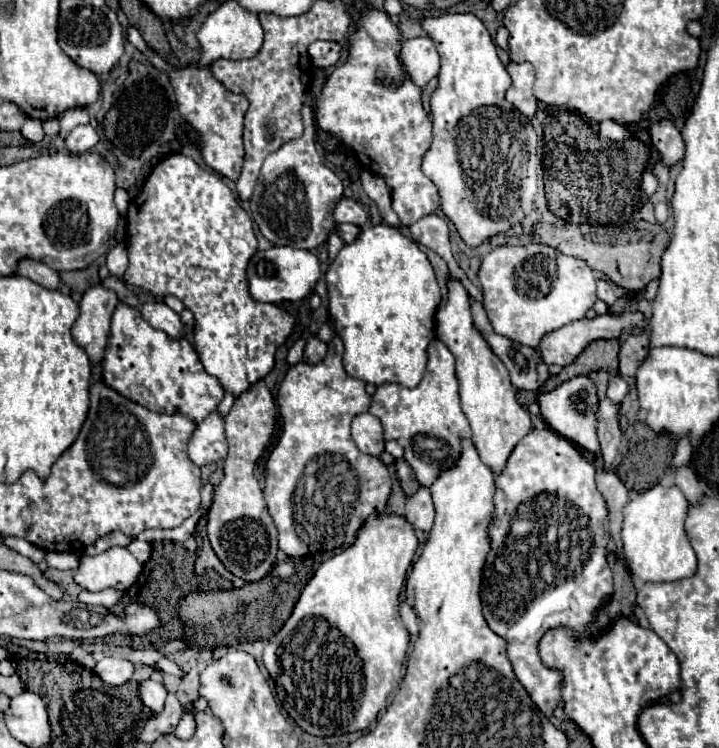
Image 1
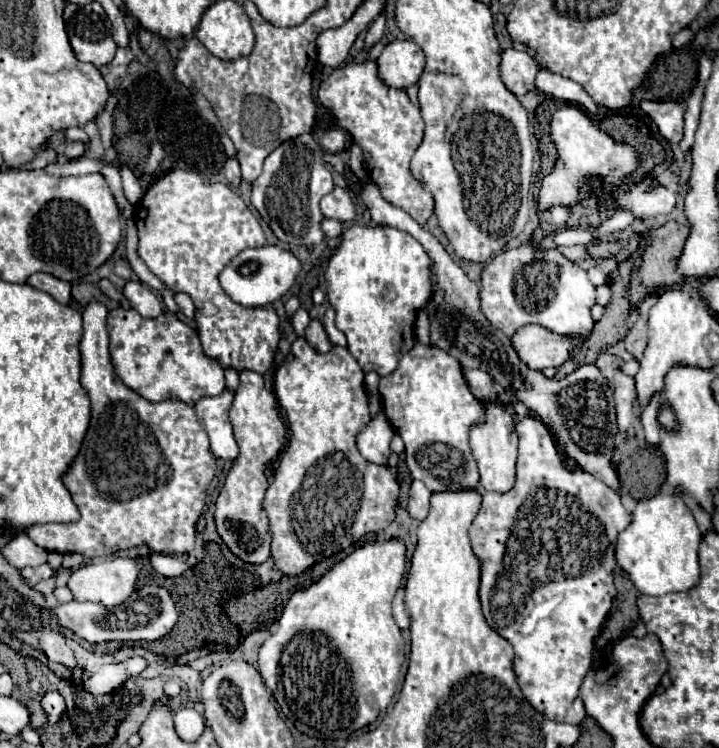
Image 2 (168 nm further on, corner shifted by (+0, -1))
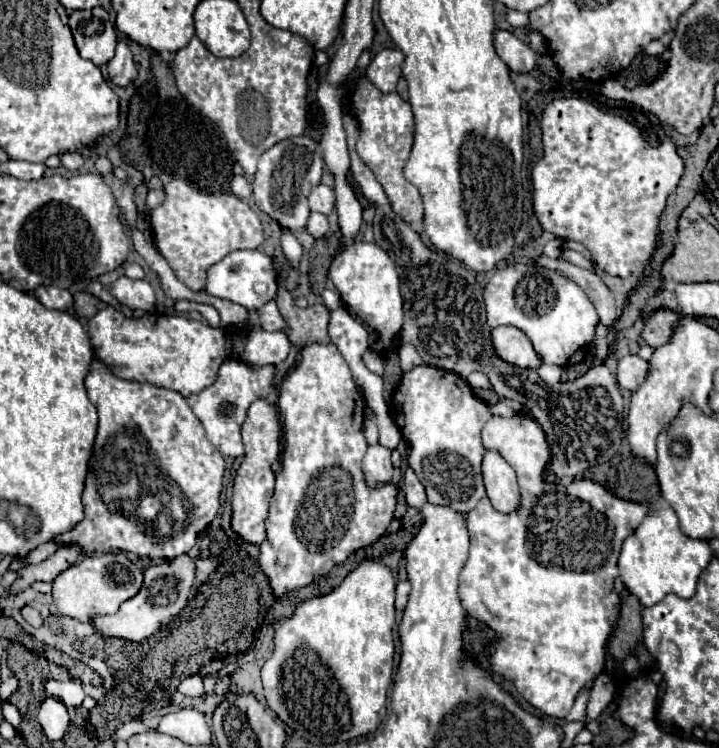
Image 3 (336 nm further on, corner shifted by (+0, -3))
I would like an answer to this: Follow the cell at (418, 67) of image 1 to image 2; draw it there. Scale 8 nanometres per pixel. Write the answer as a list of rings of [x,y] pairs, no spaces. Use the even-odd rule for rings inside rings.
[[[413,40],[391,42],[377,58],[379,76],[393,88],[409,88],[419,82],[425,70],[425,54]]]

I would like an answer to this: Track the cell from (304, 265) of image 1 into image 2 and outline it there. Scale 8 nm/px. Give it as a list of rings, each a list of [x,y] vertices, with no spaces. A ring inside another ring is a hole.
[[[261,246],[261,248],[243,250],[241,254],[237,254],[229,262],[229,266],[221,272],[219,282],[233,302],[255,308],[283,298],[293,288],[299,272],[301,272],[301,260],[295,254],[279,246]]]

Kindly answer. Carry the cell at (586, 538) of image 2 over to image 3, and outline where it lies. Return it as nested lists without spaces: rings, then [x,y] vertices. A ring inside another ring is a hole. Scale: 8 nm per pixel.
[[[513,414],[509,418],[491,416],[481,430],[481,440],[483,440],[483,446],[487,450],[499,452],[511,464],[511,468],[517,472],[517,480],[519,480],[519,488],[521,488],[521,506],[513,514],[501,514],[491,506],[489,500],[481,500],[477,504],[477,508],[473,508],[473,512],[467,514],[467,530],[471,536],[471,548],[469,548],[469,560],[467,560],[467,564],[459,576],[459,598],[461,598],[461,604],[467,610],[467,614],[471,618],[477,618],[479,622],[483,622],[495,634],[495,640],[489,642],[491,670],[501,674],[505,680],[511,680],[515,684],[517,692],[531,706],[541,710],[543,714],[555,716],[555,718],[565,718],[565,714],[571,710],[577,694],[585,688],[589,688],[593,684],[593,680],[597,678],[597,674],[603,670],[605,646],[607,646],[607,640],[609,640],[613,626],[617,622],[617,616],[619,616],[619,596],[613,588],[613,580],[619,574],[617,572],[617,558],[619,558],[619,552],[621,552],[625,538],[629,534],[633,534],[635,528],[643,522],[643,518],[649,514],[649,506],[621,500],[621,498],[609,494],[603,486],[599,486],[599,484],[595,486],[595,482],[591,482],[591,480],[583,480],[583,486],[559,486],[559,484],[545,482],[541,476],[543,476],[545,466],[551,458],[551,450],[549,450],[549,444],[545,440],[541,426],[533,418],[529,418],[527,414]]]

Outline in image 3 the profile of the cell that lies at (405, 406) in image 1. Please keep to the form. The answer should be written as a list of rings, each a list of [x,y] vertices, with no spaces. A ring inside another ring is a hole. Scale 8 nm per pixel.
[[[417,366],[403,374],[393,404],[395,422],[409,442],[409,466],[427,490],[427,500],[437,506],[449,506],[461,514],[471,512],[485,496],[481,460],[485,448],[481,444],[481,428],[491,418],[485,402],[481,402],[469,384],[447,370],[435,366]]]

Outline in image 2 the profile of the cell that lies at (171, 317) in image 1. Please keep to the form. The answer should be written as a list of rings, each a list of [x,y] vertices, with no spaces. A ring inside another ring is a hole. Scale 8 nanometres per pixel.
[[[127,282],[127,286],[123,288],[125,298],[131,302],[131,308],[135,308],[143,318],[157,318],[163,312],[163,304],[161,300],[141,282]]]

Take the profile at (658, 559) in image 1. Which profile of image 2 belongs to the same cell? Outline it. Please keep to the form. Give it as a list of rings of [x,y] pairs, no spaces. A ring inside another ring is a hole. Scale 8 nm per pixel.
[[[659,492],[649,500],[637,502],[631,524],[617,538],[617,562],[629,574],[641,594],[663,596],[689,590],[699,582],[697,546],[701,532],[693,514],[677,494]]]

